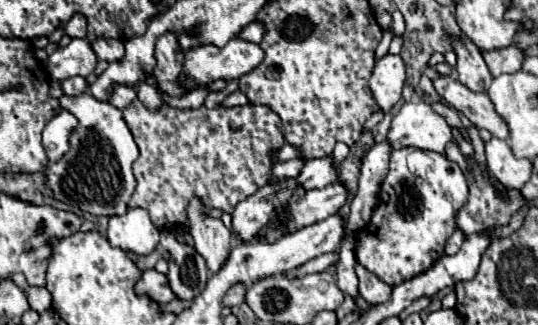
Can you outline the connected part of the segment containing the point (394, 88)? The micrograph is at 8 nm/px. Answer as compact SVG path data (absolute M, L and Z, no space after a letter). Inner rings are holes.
M386 55L376 61L376 67L370 79L370 89L386 111L388 107L394 107L398 103L404 81L406 81L406 71L398 55Z

